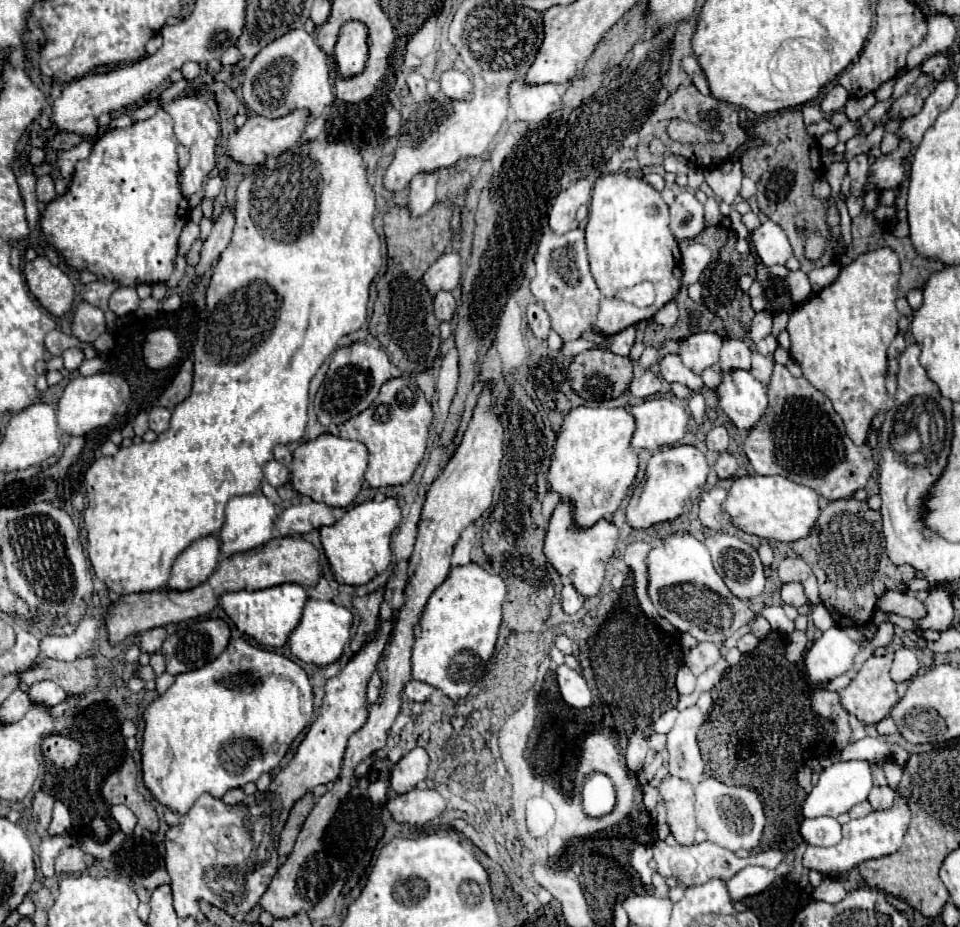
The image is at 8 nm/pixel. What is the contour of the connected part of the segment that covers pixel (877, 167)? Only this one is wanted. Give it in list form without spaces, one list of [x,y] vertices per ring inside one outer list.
[[[900,141],[900,147],[894,153],[882,155],[874,165],[870,165],[870,179],[866,183],[866,189],[878,187],[878,189],[894,189],[904,179],[904,167],[902,159],[912,151],[908,141]]]

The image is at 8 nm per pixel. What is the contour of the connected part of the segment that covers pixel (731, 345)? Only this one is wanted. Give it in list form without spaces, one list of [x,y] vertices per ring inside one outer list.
[[[726,338],[722,351],[720,351],[720,369],[724,373],[744,369],[750,371],[750,349],[746,347],[744,341],[738,339]]]

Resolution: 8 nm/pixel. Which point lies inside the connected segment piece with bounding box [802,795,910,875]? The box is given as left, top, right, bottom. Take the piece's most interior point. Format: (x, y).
(879, 834)

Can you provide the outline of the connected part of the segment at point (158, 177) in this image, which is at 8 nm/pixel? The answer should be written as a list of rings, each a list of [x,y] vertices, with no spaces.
[[[158,109],[158,113],[146,121],[136,121],[128,129],[112,129],[98,137],[90,157],[78,161],[68,191],[46,207],[40,225],[46,241],[74,269],[86,269],[120,287],[136,287],[142,283],[166,283],[170,279],[178,237],[188,219],[190,203],[180,191],[180,167],[172,121],[166,111]]]

